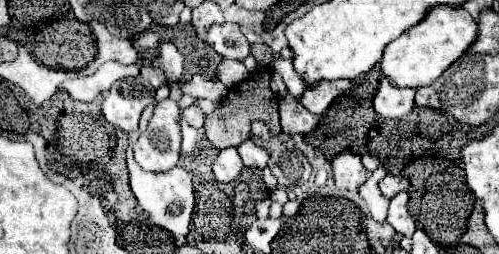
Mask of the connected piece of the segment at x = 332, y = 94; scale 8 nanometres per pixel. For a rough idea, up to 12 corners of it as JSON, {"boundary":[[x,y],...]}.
{"boundary":[[333,79],[305,87],[303,107],[321,115],[353,81]]}

